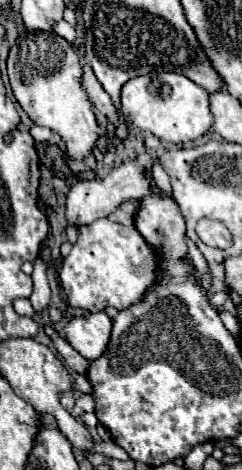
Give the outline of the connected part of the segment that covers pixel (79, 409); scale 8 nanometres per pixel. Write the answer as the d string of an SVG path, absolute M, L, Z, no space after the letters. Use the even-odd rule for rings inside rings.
M83 394L79 397L74 405L74 408L70 412L72 416L81 416L87 412L94 412L95 402L90 394Z

